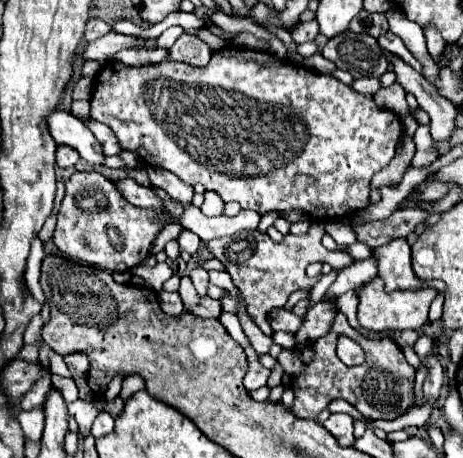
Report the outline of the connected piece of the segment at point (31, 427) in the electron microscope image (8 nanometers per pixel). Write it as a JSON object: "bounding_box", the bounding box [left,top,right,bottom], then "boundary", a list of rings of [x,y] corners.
{"bounding_box":[17,408,45,442],"boundary":[[[33,408],[33,410],[21,410],[17,416],[23,432],[25,432],[25,440],[33,440],[39,442],[43,436],[43,424],[45,424],[45,416],[41,408]]]}

